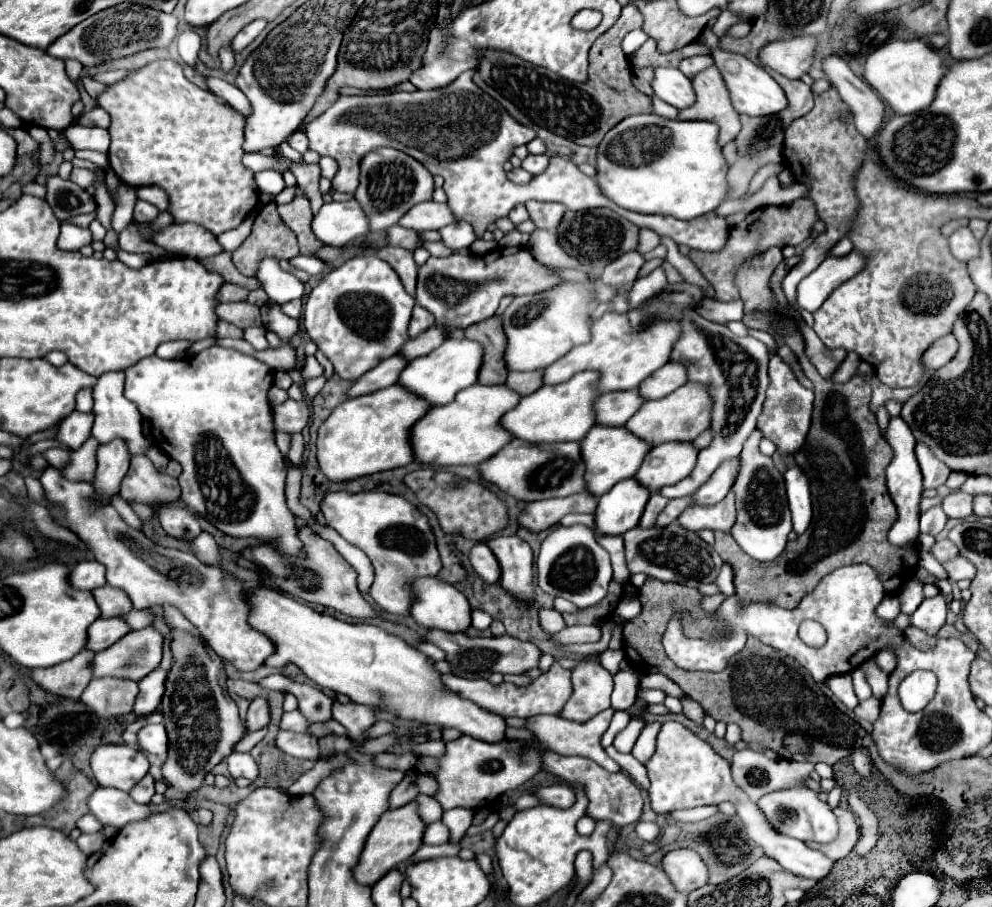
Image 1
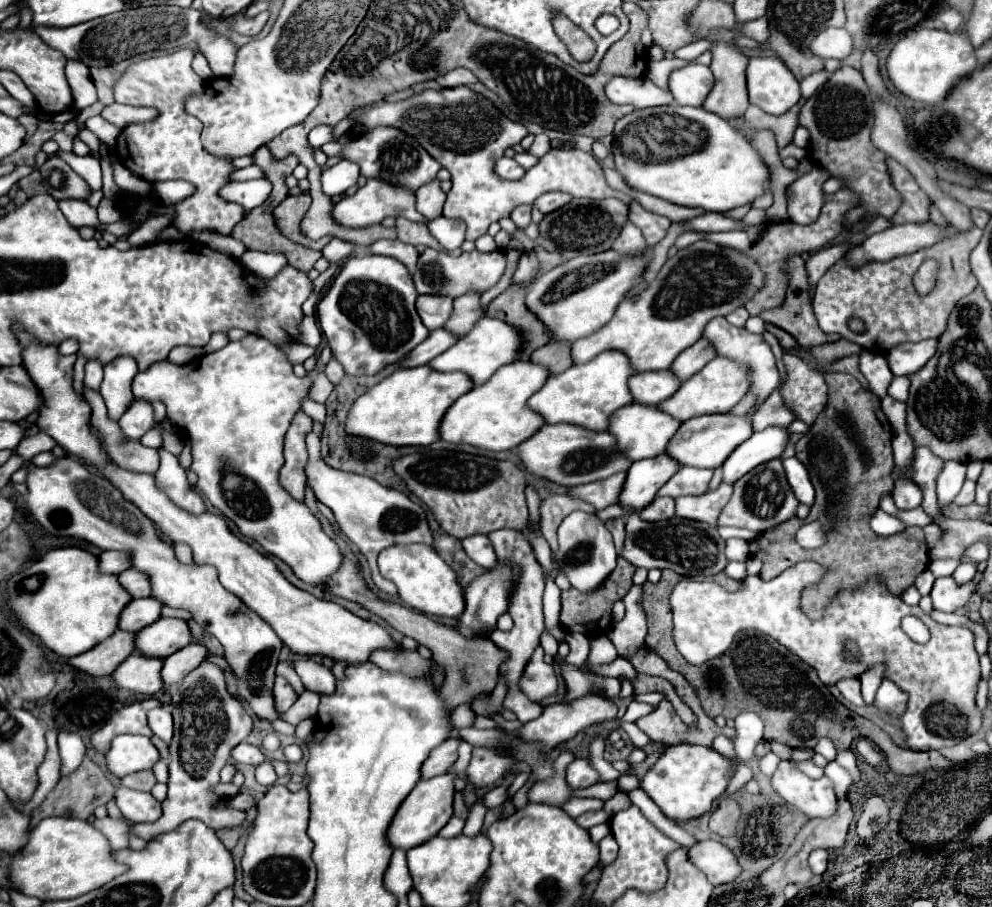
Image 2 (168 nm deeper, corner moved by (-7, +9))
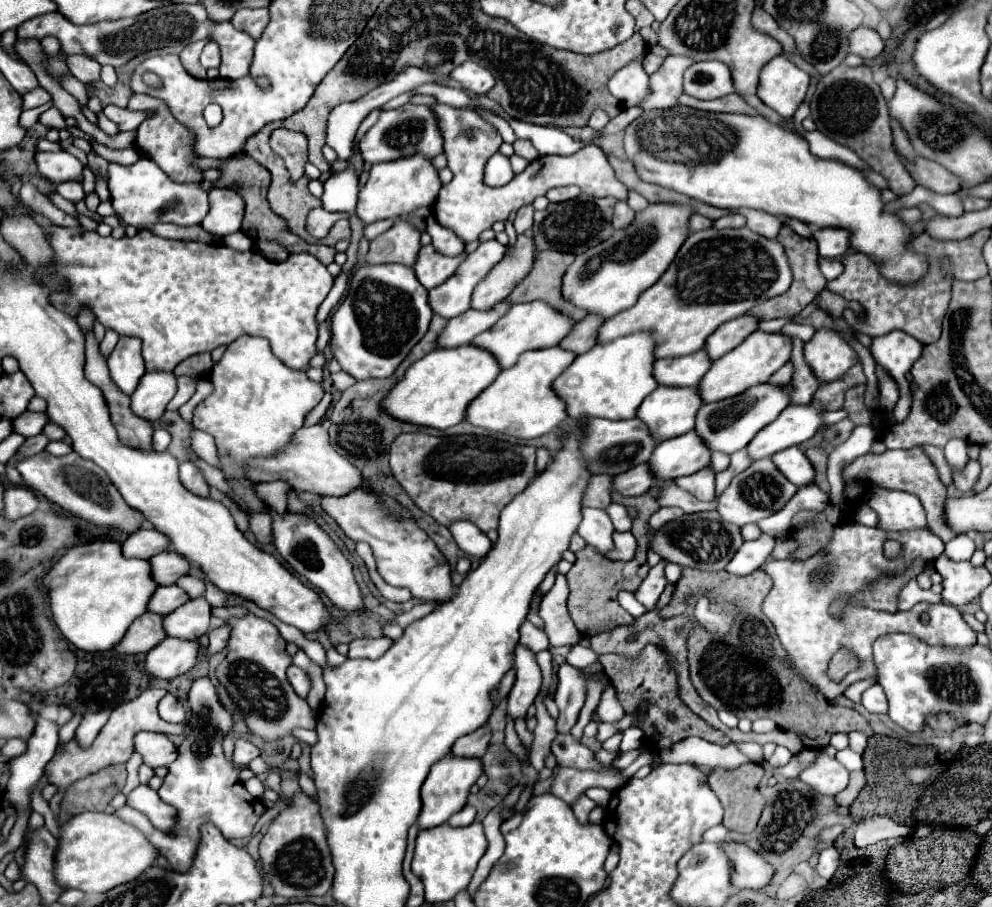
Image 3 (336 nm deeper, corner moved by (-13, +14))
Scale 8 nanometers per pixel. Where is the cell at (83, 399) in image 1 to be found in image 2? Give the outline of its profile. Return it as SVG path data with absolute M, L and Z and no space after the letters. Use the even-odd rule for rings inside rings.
M98 360L86 362L86 378L84 378L84 386L90 390L98 390L102 382L102 364Z

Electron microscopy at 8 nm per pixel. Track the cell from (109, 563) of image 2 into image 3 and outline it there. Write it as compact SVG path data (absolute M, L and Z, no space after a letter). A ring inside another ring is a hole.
M138 529L122 543L124 557L138 557L138 559L154 557L156 553L162 553L168 547L170 539L156 529Z

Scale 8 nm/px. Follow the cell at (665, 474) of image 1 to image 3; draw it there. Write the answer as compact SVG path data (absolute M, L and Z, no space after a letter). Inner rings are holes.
M760 383L760 385L754 385L752 389L746 389L738 397L734 397L730 405L726 405L726 401L706 403L698 411L696 433L704 439L704 443L712 451L722 451L722 453L730 455L738 449L744 449L756 437L756 433L760 429L764 429L768 423L772 423L790 405L790 391L792 391L790 383L786 383L782 387L776 387L772 383Z

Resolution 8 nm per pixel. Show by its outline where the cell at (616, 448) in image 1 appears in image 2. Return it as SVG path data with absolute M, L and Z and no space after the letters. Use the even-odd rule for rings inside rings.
M626 404L618 408L610 416L608 432L616 438L616 446L620 452L626 454L630 462L644 460L644 458L654 458L666 450L666 444L670 438L676 434L680 422L674 420L672 416L660 412L656 406L642 406L642 404Z

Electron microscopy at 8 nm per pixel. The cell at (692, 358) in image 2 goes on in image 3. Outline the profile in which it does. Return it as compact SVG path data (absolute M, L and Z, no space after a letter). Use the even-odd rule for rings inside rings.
M746 313L742 317L736 317L732 321L726 321L724 325L720 325L706 341L706 351L710 355L710 359L718 359L722 355L726 355L728 351L732 351L734 347L738 347L748 335L752 335L758 329L760 319L754 313Z

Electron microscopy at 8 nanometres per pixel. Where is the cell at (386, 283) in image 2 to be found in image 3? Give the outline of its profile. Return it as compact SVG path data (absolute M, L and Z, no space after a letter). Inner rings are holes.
M398 263L360 265L352 275L344 303L338 305L338 309L330 319L332 319L330 347L342 371L352 375L354 379L370 379L370 377L384 379L396 371L396 367L404 361L410 349L426 335L432 319L432 309L428 305L428 291L416 281L412 267L404 267Z

